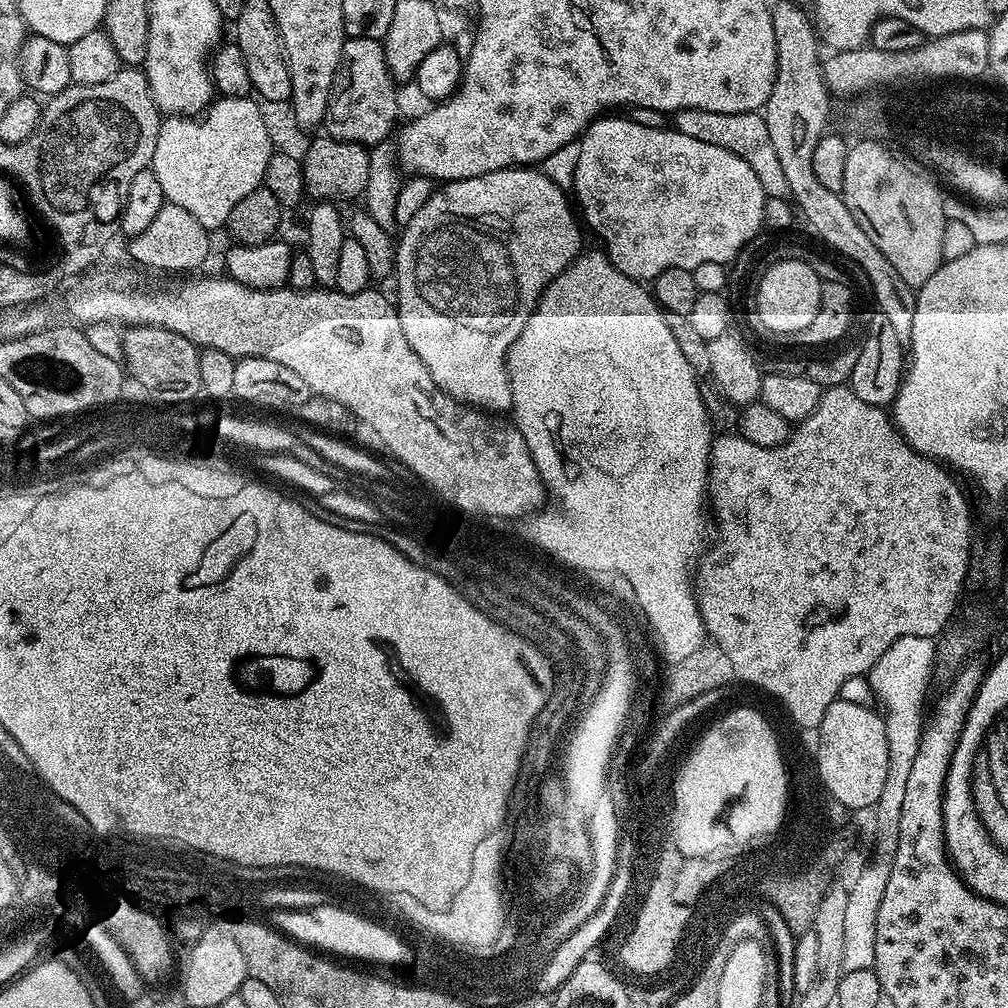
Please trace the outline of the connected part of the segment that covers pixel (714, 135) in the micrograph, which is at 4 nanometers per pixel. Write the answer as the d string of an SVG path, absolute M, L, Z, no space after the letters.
M687 108L675 113L674 120L677 132L687 134L689 138L698 138L698 142L710 142L710 146L722 146L722 150L730 150L730 154L738 154L738 158L754 170L758 182L762 182L765 197L788 196L786 174L782 174L778 154L774 154L774 145L770 142L770 133L766 131L766 122L760 112L718 114L714 110Z

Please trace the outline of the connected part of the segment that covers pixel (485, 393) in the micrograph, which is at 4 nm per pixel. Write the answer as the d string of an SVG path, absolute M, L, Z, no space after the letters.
M535 167L503 168L497 172L482 174L478 178L449 180L441 183L428 197L422 210L418 210L418 214L414 214L414 218L410 218L410 222L403 225L401 232L404 233L401 234L400 245L396 248L396 296L394 295L396 310L400 313L402 322L402 334L406 334L406 342L410 342L414 354L418 354L418 358L422 358L426 370L430 370L430 378L434 378L434 382L446 395L452 396L462 404L479 408L489 414L504 414L512 407L512 391L508 381L510 346L514 346L514 342L518 342L518 334L522 334L522 330L528 324L528 320L532 317L532 312L536 309L536 304L549 282L558 278L558 274L566 271L582 251L582 245L580 245L582 224L570 200L570 205L568 205L568 200L564 196L567 196L565 189L550 182L550 178Z

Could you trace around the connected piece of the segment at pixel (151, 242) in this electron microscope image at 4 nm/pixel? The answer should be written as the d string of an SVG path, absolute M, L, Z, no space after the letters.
M165 202L162 210L158 210L158 214L154 218L154 222L150 222L150 226L146 226L146 230L142 230L139 234L131 237L127 241L128 252L132 255L132 260L136 264L141 264L144 268L153 268L156 272L184 272L180 274L192 274L195 268L200 268L208 260L208 236L209 229L202 226L202 222L198 222L198 218L191 216L187 210L182 210L182 206L174 206Z

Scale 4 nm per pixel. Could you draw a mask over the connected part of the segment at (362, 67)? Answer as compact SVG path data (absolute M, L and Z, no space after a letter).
M374 38L345 39L340 55L340 64L336 67L336 77L332 83L332 97L328 100L328 109L324 115L323 131L336 140L371 146L381 144L393 134L392 127L396 124L396 88L392 76L388 73L384 45Z

